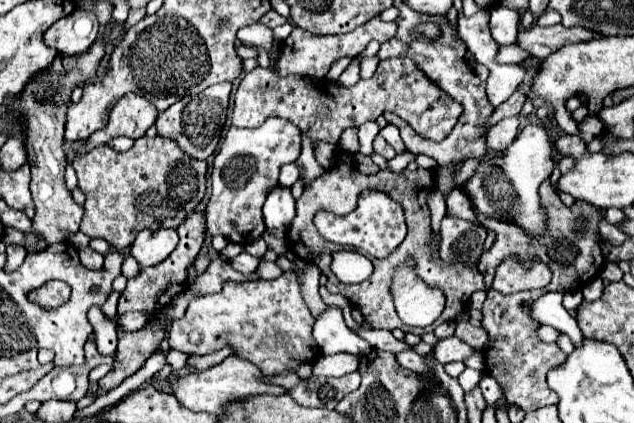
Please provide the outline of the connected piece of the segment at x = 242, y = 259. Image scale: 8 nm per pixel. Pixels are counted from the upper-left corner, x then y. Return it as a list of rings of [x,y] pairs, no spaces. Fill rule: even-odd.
[[[242,252],[242,254],[238,254],[236,258],[232,258],[230,264],[232,264],[234,270],[238,270],[238,272],[242,272],[242,274],[252,274],[252,272],[258,268],[258,258],[250,256],[248,252]]]

